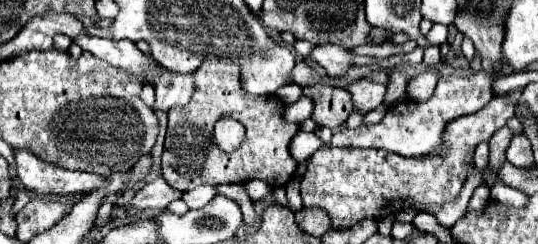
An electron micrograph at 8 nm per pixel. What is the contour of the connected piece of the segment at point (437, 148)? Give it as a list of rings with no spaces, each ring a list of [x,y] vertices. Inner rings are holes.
[[[485,70],[469,76],[445,76],[439,78],[435,94],[427,102],[403,100],[397,106],[391,106],[385,118],[379,124],[361,124],[359,128],[339,128],[333,134],[335,148],[383,148],[387,152],[407,156],[407,158],[423,158],[427,154],[443,154],[445,150],[445,126],[453,118],[461,118],[481,110],[491,98],[491,76]]]

